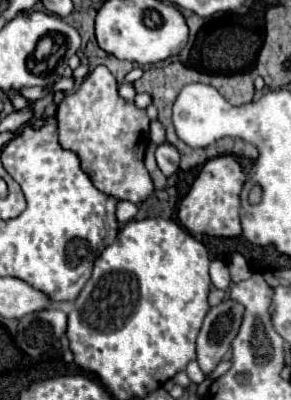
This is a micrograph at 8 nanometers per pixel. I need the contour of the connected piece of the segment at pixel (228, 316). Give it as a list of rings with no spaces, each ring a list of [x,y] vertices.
[[[231,298],[209,308],[197,336],[197,364],[205,374],[215,370],[215,366],[227,354],[233,338],[239,332],[243,312],[245,306],[233,302]]]

